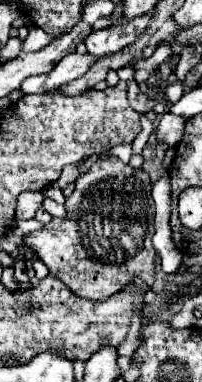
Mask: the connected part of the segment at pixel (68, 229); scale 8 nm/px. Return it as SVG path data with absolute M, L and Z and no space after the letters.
M109 158L105 162L93 164L91 170L77 178L75 186L75 192L65 202L67 216L63 220L53 218L43 230L25 236L25 244L49 268L49 276L61 280L71 288L71 292L75 292L75 296L87 300L103 300L119 292L133 276L139 276L149 286L153 286L157 272L157 252L151 244L151 236L155 232L155 204L151 200L149 176L143 170L135 172L135 168L123 164L119 158Z

